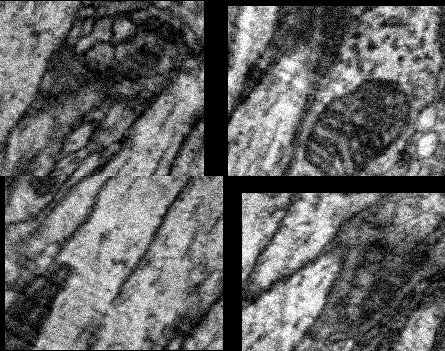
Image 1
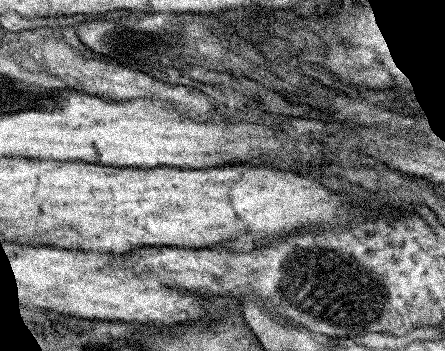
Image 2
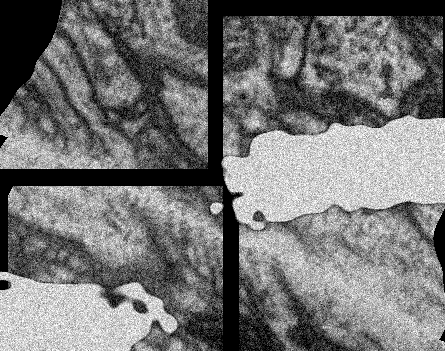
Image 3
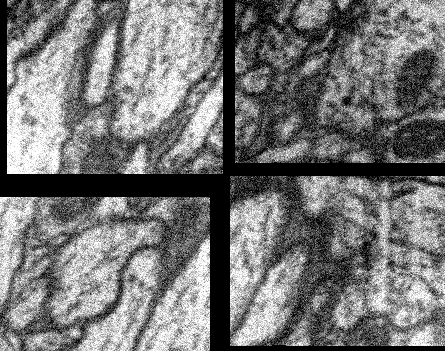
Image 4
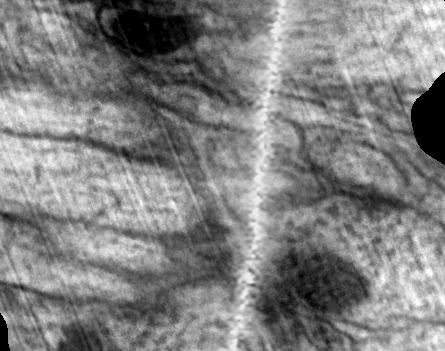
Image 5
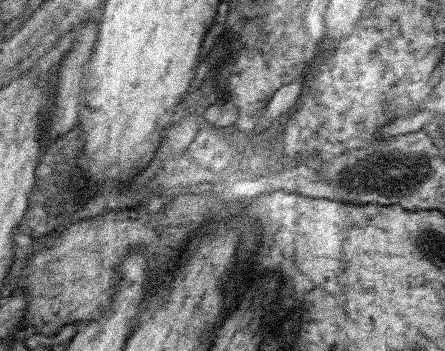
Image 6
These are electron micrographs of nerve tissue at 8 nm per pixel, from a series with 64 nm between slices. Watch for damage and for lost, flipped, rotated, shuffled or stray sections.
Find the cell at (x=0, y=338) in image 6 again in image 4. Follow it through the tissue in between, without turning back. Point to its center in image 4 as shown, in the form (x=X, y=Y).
(x=20, y=315)

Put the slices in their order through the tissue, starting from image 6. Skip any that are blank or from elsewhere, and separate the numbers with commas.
6, 4, 5, 3, 2, 1

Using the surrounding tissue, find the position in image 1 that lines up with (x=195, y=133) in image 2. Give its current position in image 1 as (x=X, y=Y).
(x=131, y=170)

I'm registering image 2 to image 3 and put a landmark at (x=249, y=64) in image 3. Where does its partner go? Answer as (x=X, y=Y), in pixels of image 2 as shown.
(x=284, y=282)

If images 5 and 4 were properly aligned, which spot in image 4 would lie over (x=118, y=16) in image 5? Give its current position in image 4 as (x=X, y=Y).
(x=49, y=225)

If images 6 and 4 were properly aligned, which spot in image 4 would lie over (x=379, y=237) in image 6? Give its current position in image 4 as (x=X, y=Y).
(x=407, y=209)

